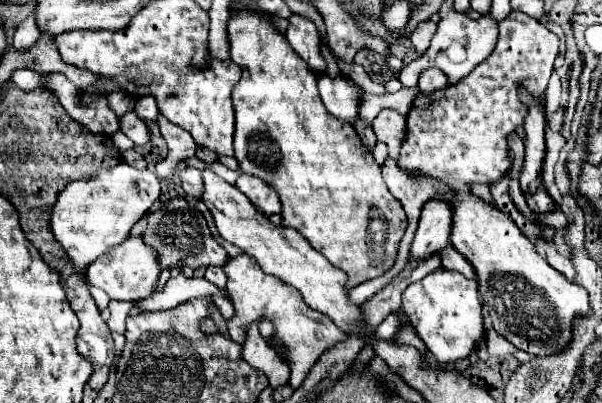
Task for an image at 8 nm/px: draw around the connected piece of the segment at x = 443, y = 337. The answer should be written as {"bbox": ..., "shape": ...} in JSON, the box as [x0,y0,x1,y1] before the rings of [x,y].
{"bbox":[402,268,486,364],"shape":[[[438,268],[420,282],[414,282],[402,294],[402,310],[410,316],[418,336],[422,336],[438,364],[452,364],[468,358],[486,338],[478,282],[468,280],[458,272]]]}

